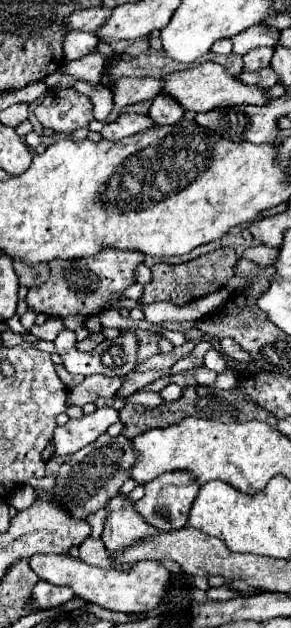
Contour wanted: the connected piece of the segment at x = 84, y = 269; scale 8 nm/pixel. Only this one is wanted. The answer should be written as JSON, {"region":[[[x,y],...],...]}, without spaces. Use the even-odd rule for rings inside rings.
{"region":[[[100,251],[100,255],[88,257],[88,259],[74,259],[74,261],[52,261],[50,263],[50,279],[40,285],[40,287],[32,287],[26,295],[26,303],[32,311],[36,313],[44,313],[50,317],[70,317],[70,315],[82,315],[82,317],[90,317],[90,315],[98,315],[110,307],[114,307],[124,291],[136,283],[136,267],[144,263],[144,255],[140,255],[138,251]]]}

